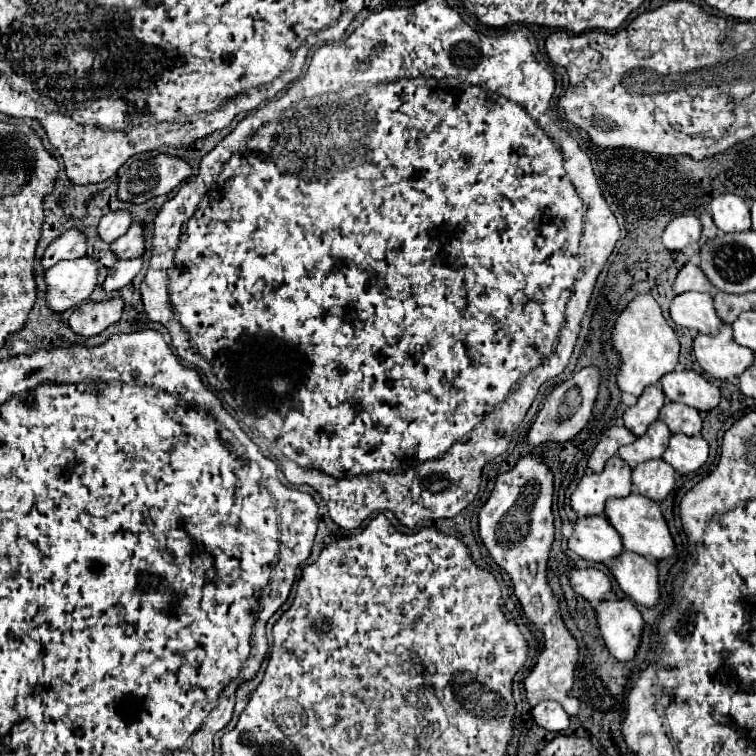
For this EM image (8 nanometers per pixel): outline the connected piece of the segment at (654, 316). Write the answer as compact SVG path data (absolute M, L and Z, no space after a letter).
M645 293L637 295L625 311L619 315L613 329L613 345L621 353L621 367L617 373L617 385L621 391L639 397L645 387L657 385L663 375L675 371L679 361L679 341L671 325L665 321L657 301Z

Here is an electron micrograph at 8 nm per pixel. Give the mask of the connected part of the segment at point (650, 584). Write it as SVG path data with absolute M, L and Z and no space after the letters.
M623 551L611 565L611 573L617 579L623 593L643 607L655 607L661 599L657 565L649 559Z

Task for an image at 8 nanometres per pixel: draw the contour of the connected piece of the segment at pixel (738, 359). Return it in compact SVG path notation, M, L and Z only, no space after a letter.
M729 325L717 337L697 335L693 339L693 351L701 369L719 381L735 381L755 361L755 351L733 341Z

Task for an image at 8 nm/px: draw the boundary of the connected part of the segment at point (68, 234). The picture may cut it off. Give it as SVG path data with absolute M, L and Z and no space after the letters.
M67 229L59 235L43 255L43 267L49 269L61 259L77 259L87 253L87 235L81 229Z

